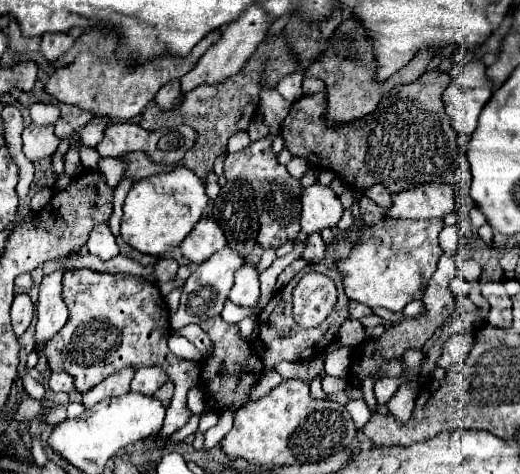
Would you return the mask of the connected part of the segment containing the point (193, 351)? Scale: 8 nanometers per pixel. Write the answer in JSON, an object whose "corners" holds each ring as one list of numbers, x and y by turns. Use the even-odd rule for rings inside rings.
{"corners":[[172,333,172,337,168,339,168,347,176,357,184,357,184,359,190,359,190,361,200,361,202,359,200,351,186,337,182,337,178,333]]}

